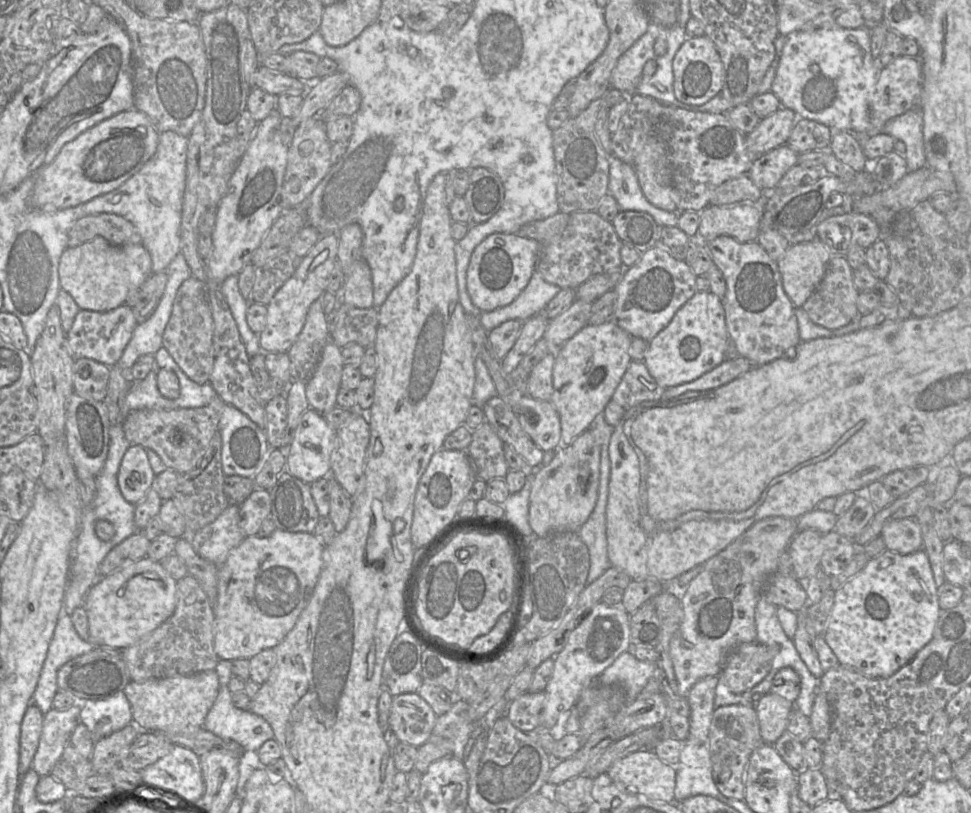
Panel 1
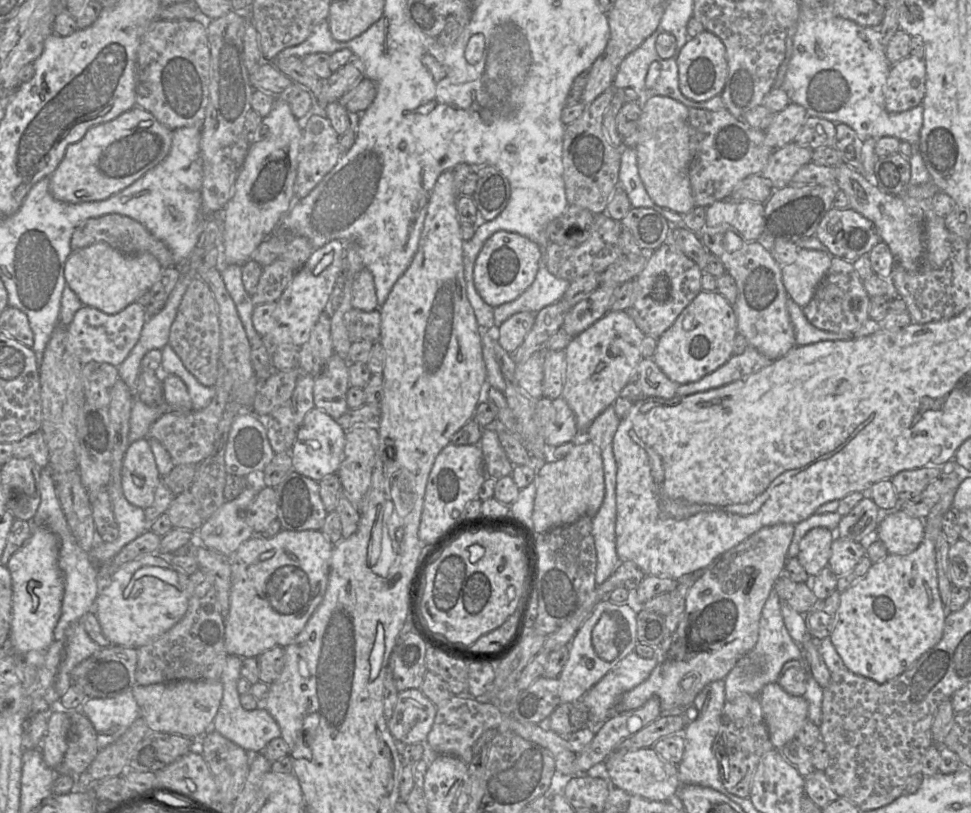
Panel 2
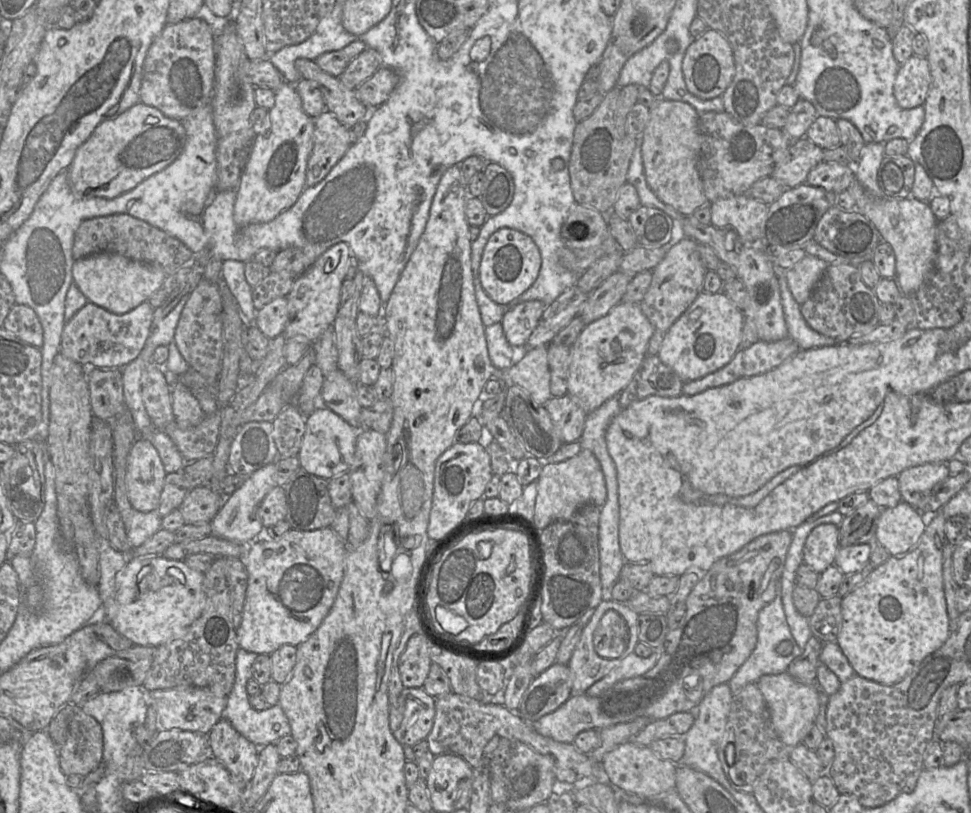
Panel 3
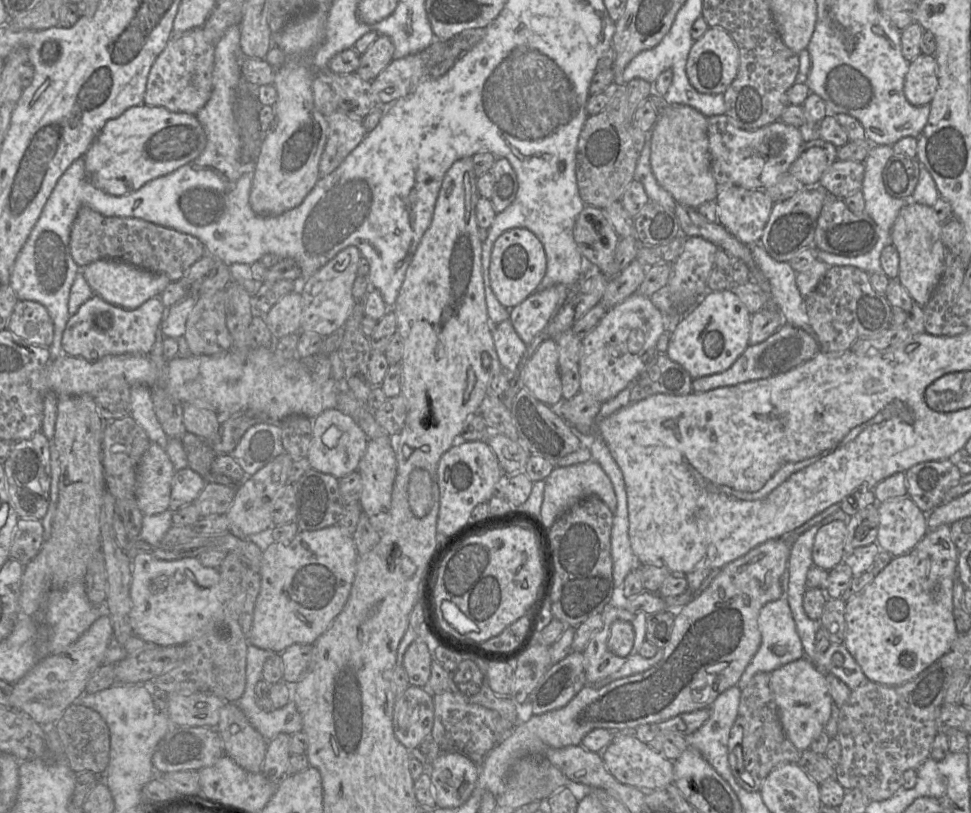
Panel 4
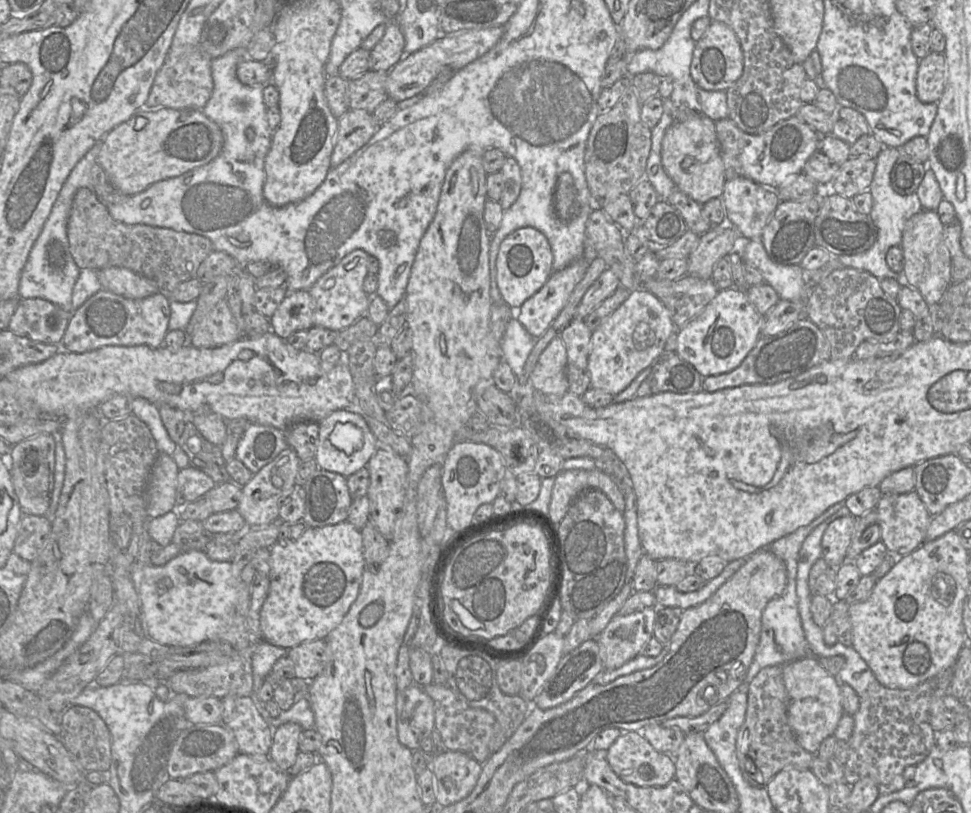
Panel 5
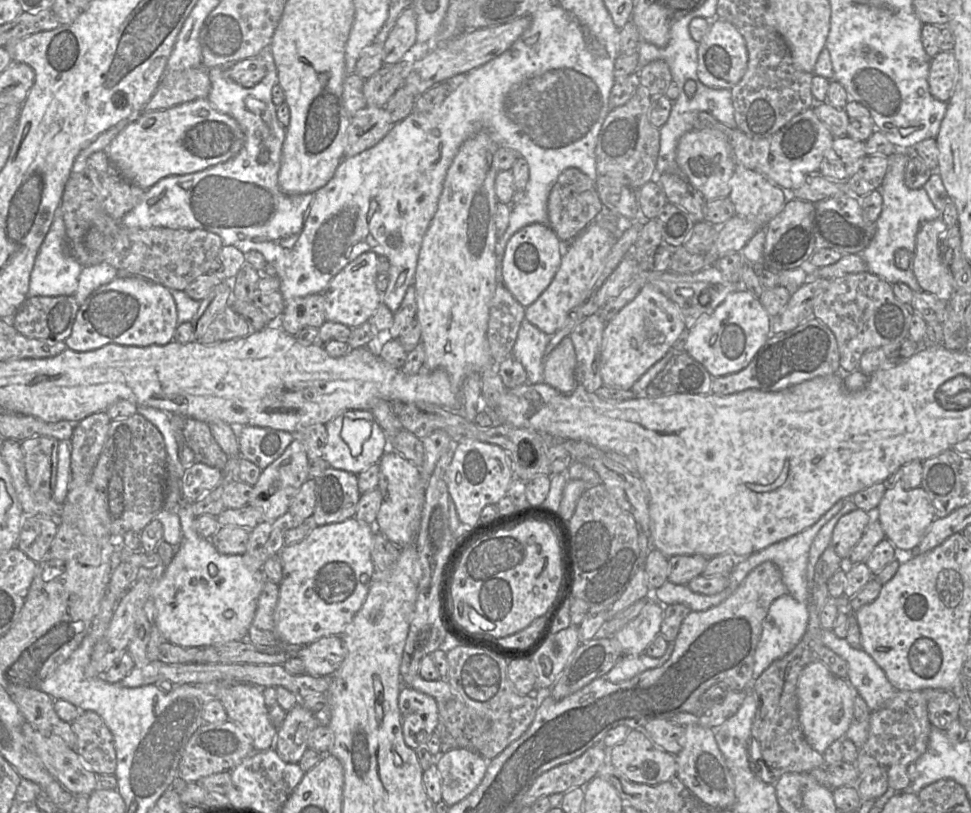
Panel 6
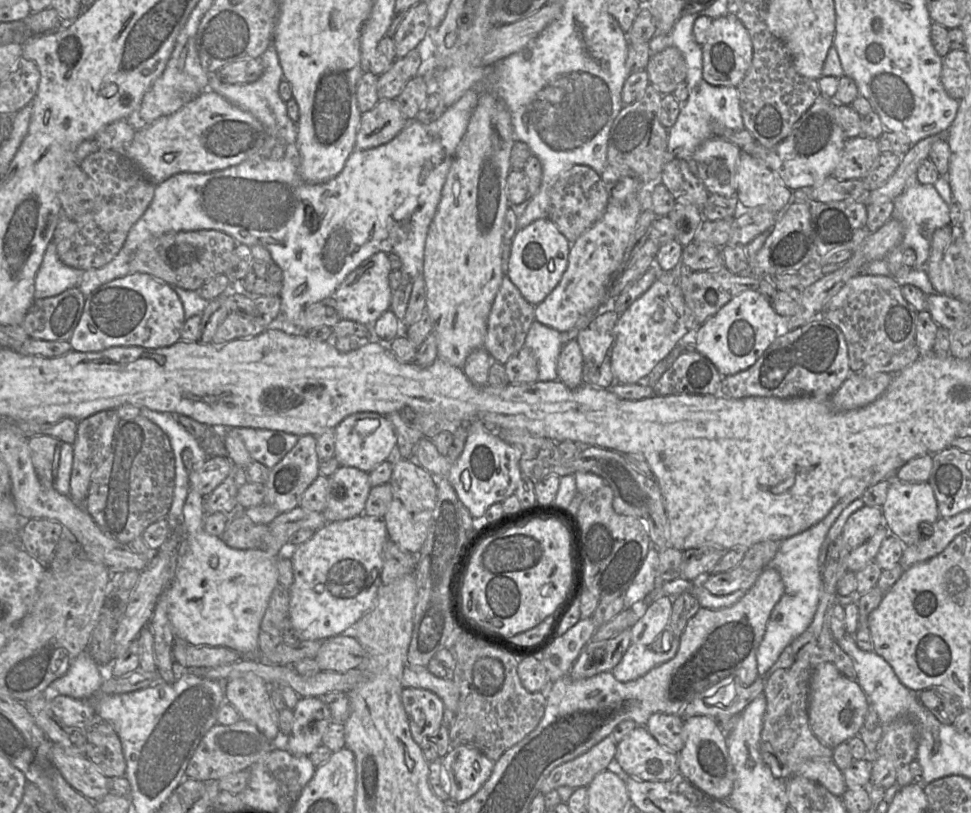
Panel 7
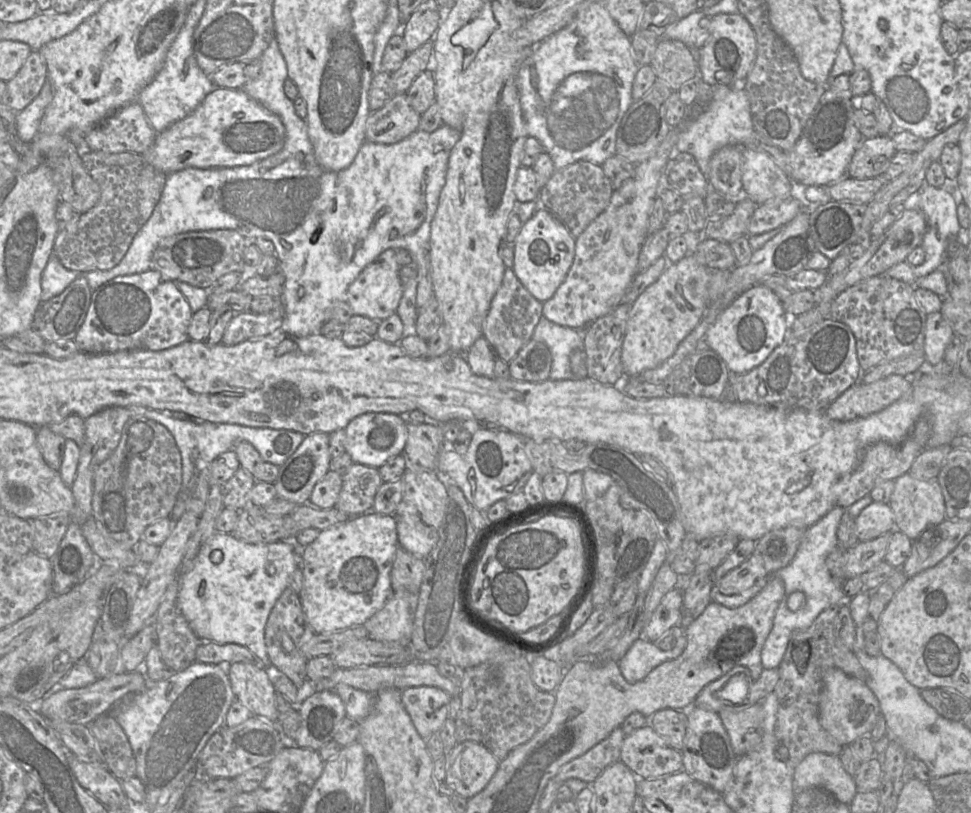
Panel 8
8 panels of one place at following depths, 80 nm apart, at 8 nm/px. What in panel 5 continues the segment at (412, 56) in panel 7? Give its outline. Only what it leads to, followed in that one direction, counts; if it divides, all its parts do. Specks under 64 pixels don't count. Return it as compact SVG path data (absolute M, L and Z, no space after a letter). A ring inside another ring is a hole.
M369 70L358 79L349 80L349 110L373 113L386 100L388 72Z

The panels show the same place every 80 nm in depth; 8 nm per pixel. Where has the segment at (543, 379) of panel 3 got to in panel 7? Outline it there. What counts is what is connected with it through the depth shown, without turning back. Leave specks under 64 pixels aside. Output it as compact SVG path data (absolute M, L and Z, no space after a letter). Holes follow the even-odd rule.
M576 340L564 344L557 361L558 380L569 389L582 384L583 356Z

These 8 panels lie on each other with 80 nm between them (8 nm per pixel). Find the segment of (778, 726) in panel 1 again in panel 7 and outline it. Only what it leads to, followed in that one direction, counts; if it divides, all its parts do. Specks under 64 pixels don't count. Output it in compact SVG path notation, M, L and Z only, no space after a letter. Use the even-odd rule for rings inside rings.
M823 662L814 669L810 678L808 720L812 733L824 746L833 749L858 735L869 704L857 681L844 676L832 663Z

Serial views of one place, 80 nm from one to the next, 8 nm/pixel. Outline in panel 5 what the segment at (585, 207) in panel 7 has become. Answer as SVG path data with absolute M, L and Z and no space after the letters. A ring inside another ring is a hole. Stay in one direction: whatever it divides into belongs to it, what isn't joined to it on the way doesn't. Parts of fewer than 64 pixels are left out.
M569 172L560 174L553 195L553 207L557 218L562 223L569 223L581 213L577 188Z

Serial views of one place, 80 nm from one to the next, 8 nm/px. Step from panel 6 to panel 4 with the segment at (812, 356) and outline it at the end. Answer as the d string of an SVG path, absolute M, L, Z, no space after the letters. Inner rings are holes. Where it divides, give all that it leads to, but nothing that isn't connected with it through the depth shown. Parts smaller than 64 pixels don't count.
M784 324L773 335L755 345L749 345L727 370L694 379L692 392L707 392L709 390L733 386L740 383L767 379L785 373L812 359L820 352L820 345L810 333L791 324Z

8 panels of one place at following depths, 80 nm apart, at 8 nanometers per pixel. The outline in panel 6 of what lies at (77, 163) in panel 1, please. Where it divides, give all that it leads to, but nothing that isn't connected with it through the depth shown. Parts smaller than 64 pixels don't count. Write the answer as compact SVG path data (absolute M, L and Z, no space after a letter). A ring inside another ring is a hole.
M207 98L164 110L143 110L125 124L104 150L122 177L143 190L165 177L199 172L223 163L244 146L245 134L238 122L214 109Z

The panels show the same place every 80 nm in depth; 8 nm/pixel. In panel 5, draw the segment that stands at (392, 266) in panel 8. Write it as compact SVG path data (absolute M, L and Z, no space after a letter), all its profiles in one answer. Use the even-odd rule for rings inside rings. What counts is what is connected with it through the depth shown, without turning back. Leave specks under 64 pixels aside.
M356 249L323 274L307 291L312 298L314 326L342 331L353 325L367 312L370 296L363 289L368 275L369 254Z

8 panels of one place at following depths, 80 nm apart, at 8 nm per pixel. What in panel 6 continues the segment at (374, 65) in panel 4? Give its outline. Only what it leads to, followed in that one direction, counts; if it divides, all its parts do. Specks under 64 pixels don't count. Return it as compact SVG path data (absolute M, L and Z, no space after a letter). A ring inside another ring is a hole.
M412 7L405 9L398 17L395 26L383 43L384 65L397 63L416 43L416 14Z

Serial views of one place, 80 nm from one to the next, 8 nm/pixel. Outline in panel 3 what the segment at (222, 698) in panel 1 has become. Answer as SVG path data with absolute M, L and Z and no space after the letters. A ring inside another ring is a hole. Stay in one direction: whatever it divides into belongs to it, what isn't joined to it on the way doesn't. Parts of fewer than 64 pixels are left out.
M239 649L236 654L236 674L233 688L227 696L227 704L222 718L227 719L233 728L256 746L276 743L280 738L291 735L291 727L287 716L278 704L265 710L257 711L251 707L246 691L246 683L252 678L252 665L258 654Z

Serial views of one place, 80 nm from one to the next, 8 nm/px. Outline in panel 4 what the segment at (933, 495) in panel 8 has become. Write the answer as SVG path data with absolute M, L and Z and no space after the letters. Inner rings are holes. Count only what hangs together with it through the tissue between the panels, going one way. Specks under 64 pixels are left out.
M908 496L877 503L879 529L876 543L892 556L906 554L928 531L927 515Z

